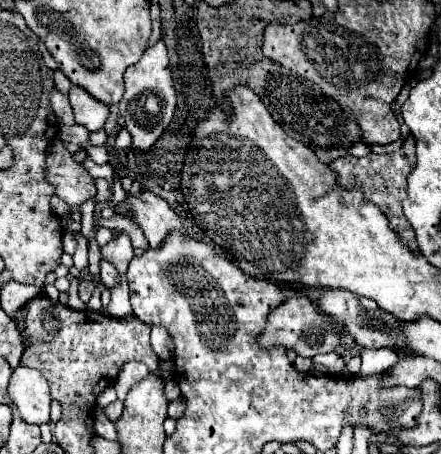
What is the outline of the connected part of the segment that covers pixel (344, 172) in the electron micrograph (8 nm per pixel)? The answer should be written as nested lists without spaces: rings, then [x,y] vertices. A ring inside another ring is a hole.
[[[409,135],[409,137],[405,137],[405,143],[401,145],[401,149],[395,153],[385,153],[385,155],[369,153],[369,155],[359,157],[359,159],[345,155],[345,157],[335,159],[331,163],[331,169],[339,175],[339,183],[343,187],[357,187],[365,193],[365,197],[369,201],[377,203],[377,207],[389,219],[391,227],[401,235],[401,239],[405,239],[405,245],[409,245],[413,251],[419,251],[417,241],[415,241],[415,233],[413,233],[413,229],[411,229],[411,225],[409,225],[409,221],[401,209],[401,203],[407,197],[407,175],[411,173],[413,165],[415,165],[415,141]]]

